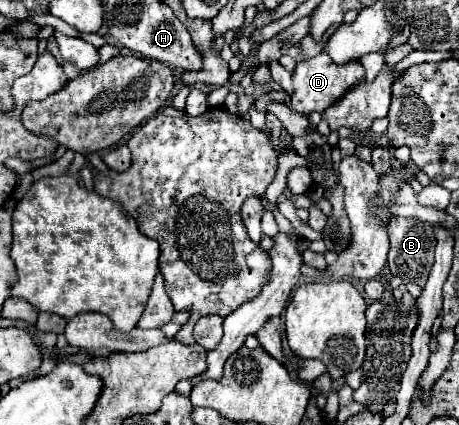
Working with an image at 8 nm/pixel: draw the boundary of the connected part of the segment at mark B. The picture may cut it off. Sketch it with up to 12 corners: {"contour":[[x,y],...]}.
{"contour":[[388,222],[388,266],[402,282],[426,286],[436,236],[430,224]]}

